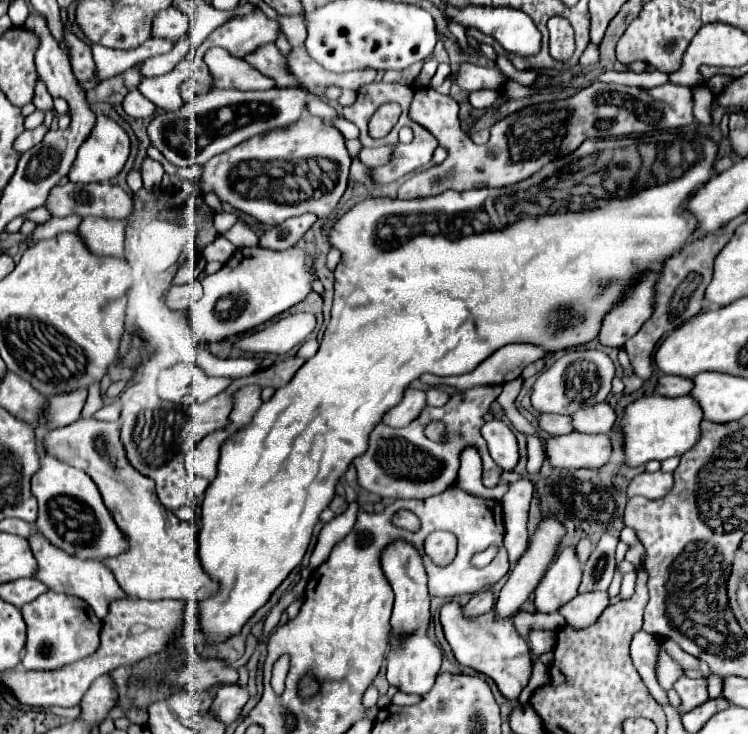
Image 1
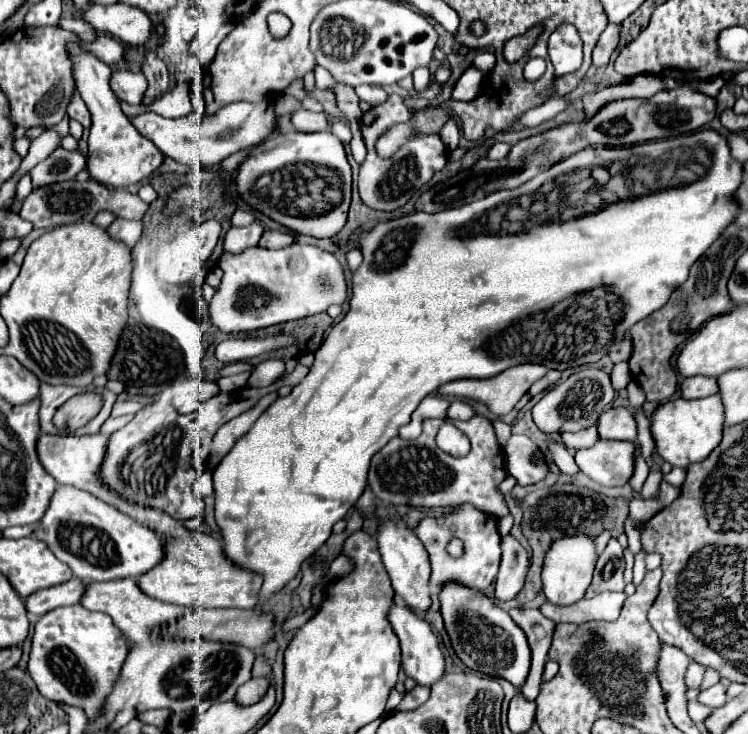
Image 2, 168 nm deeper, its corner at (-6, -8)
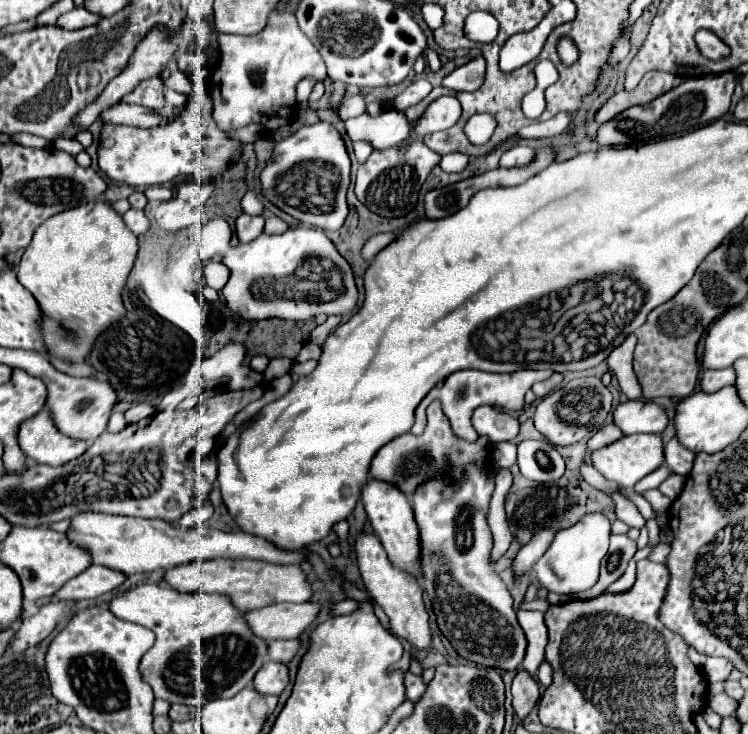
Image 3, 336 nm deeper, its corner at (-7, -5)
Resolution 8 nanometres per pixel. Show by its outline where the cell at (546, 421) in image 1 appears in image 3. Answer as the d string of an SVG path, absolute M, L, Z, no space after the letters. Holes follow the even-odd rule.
M606 423L602 429L598 429L590 441L588 441L588 449L590 451L596 451L596 449L602 449L614 441L618 441L622 437L622 431L614 425L614 423Z

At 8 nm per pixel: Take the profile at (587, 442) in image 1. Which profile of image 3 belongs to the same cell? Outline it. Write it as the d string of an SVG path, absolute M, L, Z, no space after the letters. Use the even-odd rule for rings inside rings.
M626 435L620 441L594 451L592 465L610 481L616 481L624 489L632 489L642 477L664 465L664 443L660 435Z

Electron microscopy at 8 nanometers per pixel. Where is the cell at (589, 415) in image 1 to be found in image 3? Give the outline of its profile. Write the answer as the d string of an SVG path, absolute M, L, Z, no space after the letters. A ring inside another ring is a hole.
M648 399L624 401L614 411L614 423L624 435L662 433L668 427L666 411Z

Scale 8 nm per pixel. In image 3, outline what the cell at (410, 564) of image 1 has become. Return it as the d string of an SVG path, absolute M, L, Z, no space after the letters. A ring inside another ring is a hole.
M368 479L362 489L360 489L360 497L366 509L366 515L372 523L374 533L380 537L390 561L394 565L400 565L400 569L406 569L406 573L412 573L414 577L422 577L420 575L420 545L418 545L418 531L416 531L416 521L414 521L414 513L412 507L408 503L408 497L392 483L380 481L380 479Z

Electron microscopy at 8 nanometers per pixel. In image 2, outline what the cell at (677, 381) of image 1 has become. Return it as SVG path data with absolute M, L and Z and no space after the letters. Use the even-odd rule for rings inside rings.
M693 376L693 378L685 378L679 386L681 396L711 396L717 394L717 386L715 386L715 378L703 378L703 376Z

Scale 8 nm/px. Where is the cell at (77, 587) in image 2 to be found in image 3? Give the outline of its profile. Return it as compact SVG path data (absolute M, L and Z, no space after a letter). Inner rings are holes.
M90 565L88 571L80 573L64 589L60 589L54 597L56 599L98 599L106 597L114 589L118 589L128 577L122 571L102 567L102 565Z

